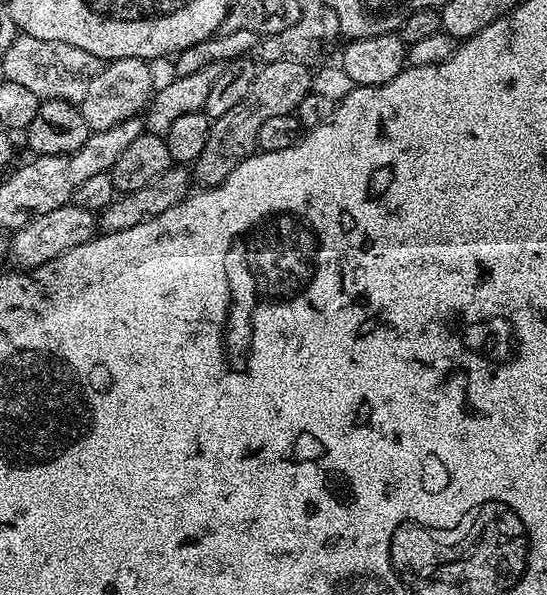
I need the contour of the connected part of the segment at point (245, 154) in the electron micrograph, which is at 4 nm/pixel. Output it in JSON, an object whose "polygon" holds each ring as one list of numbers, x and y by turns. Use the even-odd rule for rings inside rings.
{"polygon":[[267,61,258,68,251,88,239,107,231,107,227,115,216,118,209,126,207,147,203,147,203,155,191,166,191,177,198,186,214,189,221,185,239,163,252,157,257,149,259,127,267,123,275,115,296,114,299,103,311,92,313,73,310,66,301,61]]}

